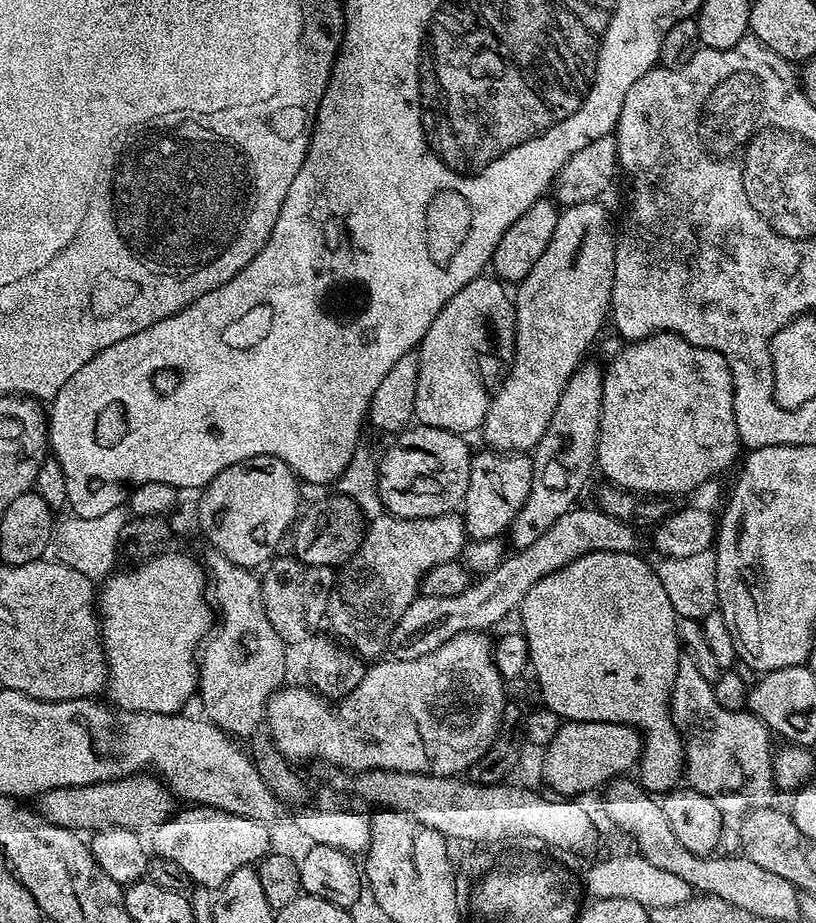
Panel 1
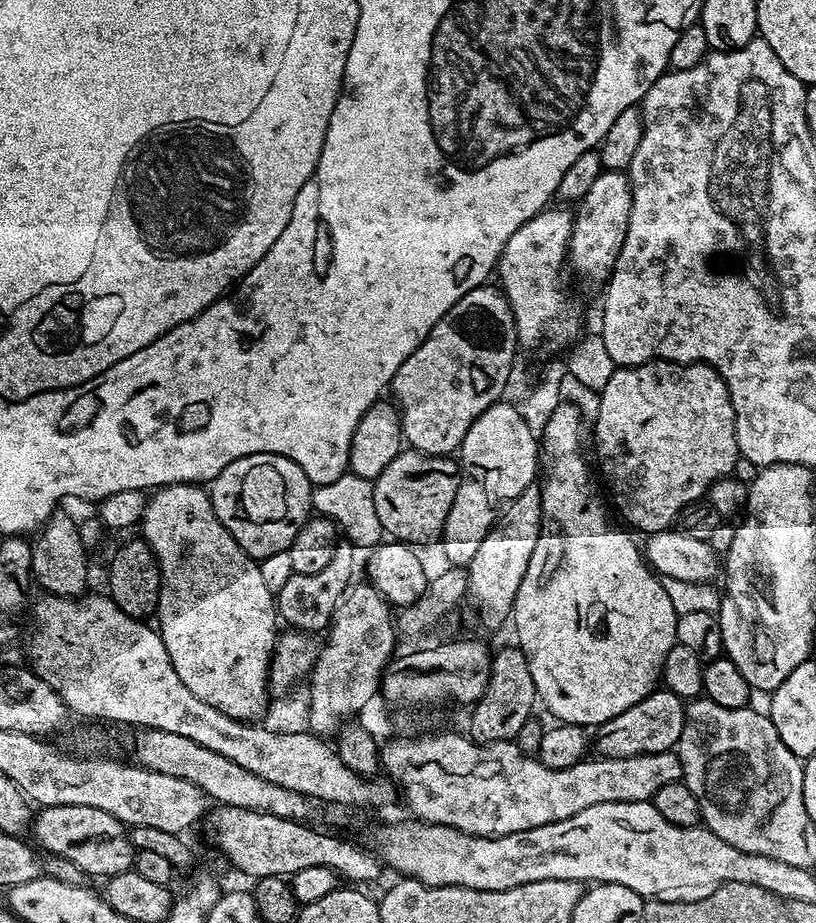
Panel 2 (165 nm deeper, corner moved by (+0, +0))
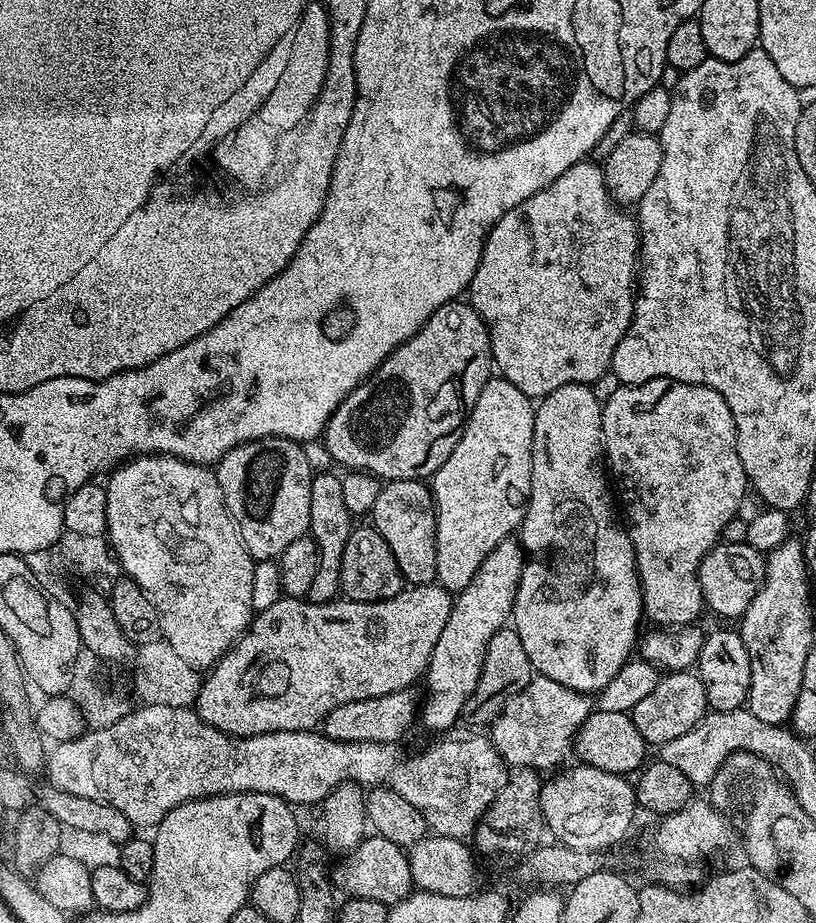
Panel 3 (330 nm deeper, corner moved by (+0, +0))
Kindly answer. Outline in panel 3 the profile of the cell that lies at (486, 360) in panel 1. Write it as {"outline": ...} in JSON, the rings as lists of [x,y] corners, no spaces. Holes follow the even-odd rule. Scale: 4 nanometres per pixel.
{"outline":[[[453,302],[442,306],[438,310],[434,310],[434,314],[425,322],[422,330],[418,330],[418,334],[414,334],[405,344],[394,349],[377,366],[376,371],[368,379],[359,384],[336,407],[334,414],[328,420],[328,427],[322,433],[322,441],[324,440],[325,446],[328,447],[329,454],[344,467],[342,468],[344,470],[365,472],[376,476],[381,482],[387,482],[389,480],[427,481],[438,470],[438,466],[442,466],[442,462],[446,462],[446,458],[450,458],[450,450],[454,450],[454,446],[458,446],[460,429],[463,428],[464,421],[468,419],[468,411],[474,406],[478,394],[482,394],[482,386],[486,386],[486,382],[493,375],[493,372],[492,347],[490,346],[490,338],[488,337],[488,328],[485,326],[483,318],[467,302]]]}

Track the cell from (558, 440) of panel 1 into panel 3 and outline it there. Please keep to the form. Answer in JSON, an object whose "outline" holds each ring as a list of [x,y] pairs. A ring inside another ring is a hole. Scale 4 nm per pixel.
{"outline":[[[519,539],[498,542],[486,562],[482,562],[478,574],[474,574],[470,586],[455,593],[450,618],[446,618],[442,635],[434,642],[426,669],[428,697],[422,700],[422,724],[424,720],[425,726],[433,728],[436,734],[455,729],[456,719],[464,716],[470,694],[474,694],[480,681],[486,646],[490,646],[490,638],[509,623],[525,563],[526,553]]]}

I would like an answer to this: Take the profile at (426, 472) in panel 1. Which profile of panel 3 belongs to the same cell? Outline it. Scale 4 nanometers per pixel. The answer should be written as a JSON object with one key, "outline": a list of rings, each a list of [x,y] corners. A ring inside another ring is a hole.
{"outline":[[[387,481],[374,502],[370,520],[382,534],[386,546],[390,546],[390,554],[394,554],[398,570],[409,585],[430,584],[436,580],[436,503],[425,481]]]}

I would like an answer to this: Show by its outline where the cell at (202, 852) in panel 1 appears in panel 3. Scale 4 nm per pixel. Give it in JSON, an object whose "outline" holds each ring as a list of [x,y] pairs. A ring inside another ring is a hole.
{"outline":[[[369,835],[339,862],[341,864],[336,869],[331,869],[331,881],[341,893],[349,892],[349,897],[373,900],[391,906],[402,902],[402,898],[406,898],[414,890],[408,853],[390,842],[390,838]]]}

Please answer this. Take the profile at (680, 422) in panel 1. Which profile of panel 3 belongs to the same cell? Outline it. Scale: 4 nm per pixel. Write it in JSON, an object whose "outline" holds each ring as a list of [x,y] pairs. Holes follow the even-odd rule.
{"outline":[[[654,378],[650,382],[641,384],[620,384],[609,394],[608,400],[603,401],[600,413],[602,414],[602,434],[604,435],[604,456],[607,467],[610,469],[611,479],[618,489],[622,508],[628,511],[626,527],[628,535],[632,537],[632,548],[636,552],[636,574],[640,577],[640,592],[644,595],[643,615],[648,616],[656,626],[671,626],[683,628],[685,624],[696,624],[699,621],[700,611],[705,611],[704,595],[698,582],[698,574],[702,558],[713,546],[721,543],[726,522],[737,519],[740,503],[744,500],[744,491],[749,491],[748,475],[744,472],[742,458],[738,458],[738,442],[736,441],[736,427],[734,418],[730,414],[730,406],[726,406],[726,398],[718,394],[705,384],[691,384],[678,382],[666,378]]]}

